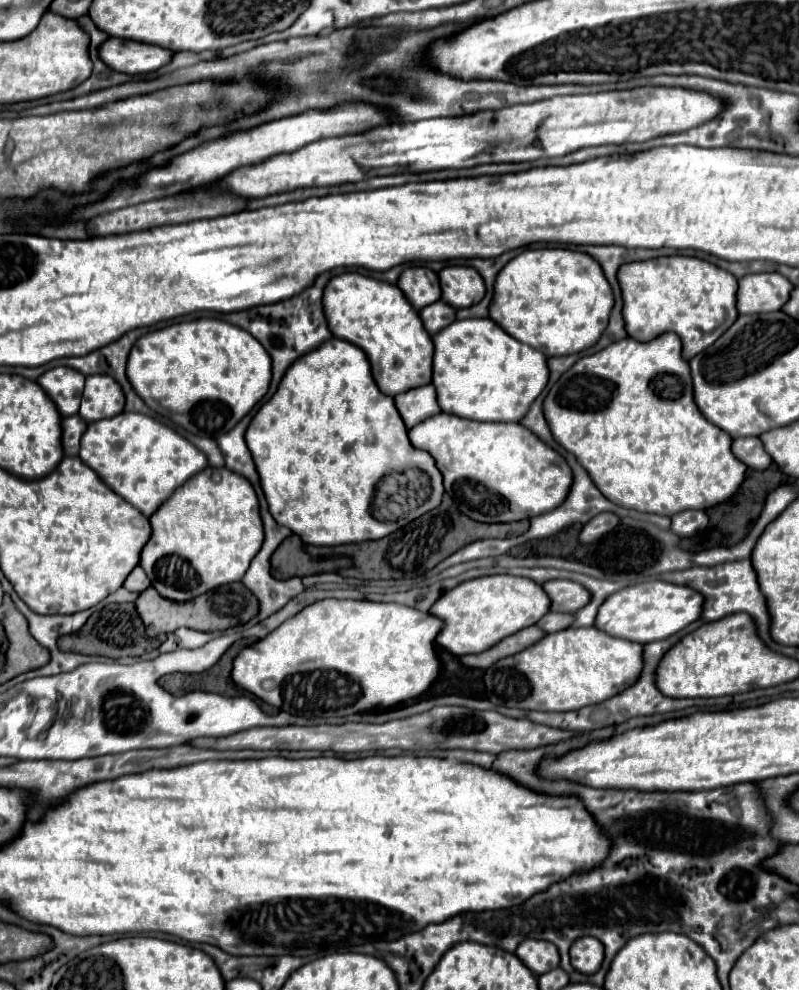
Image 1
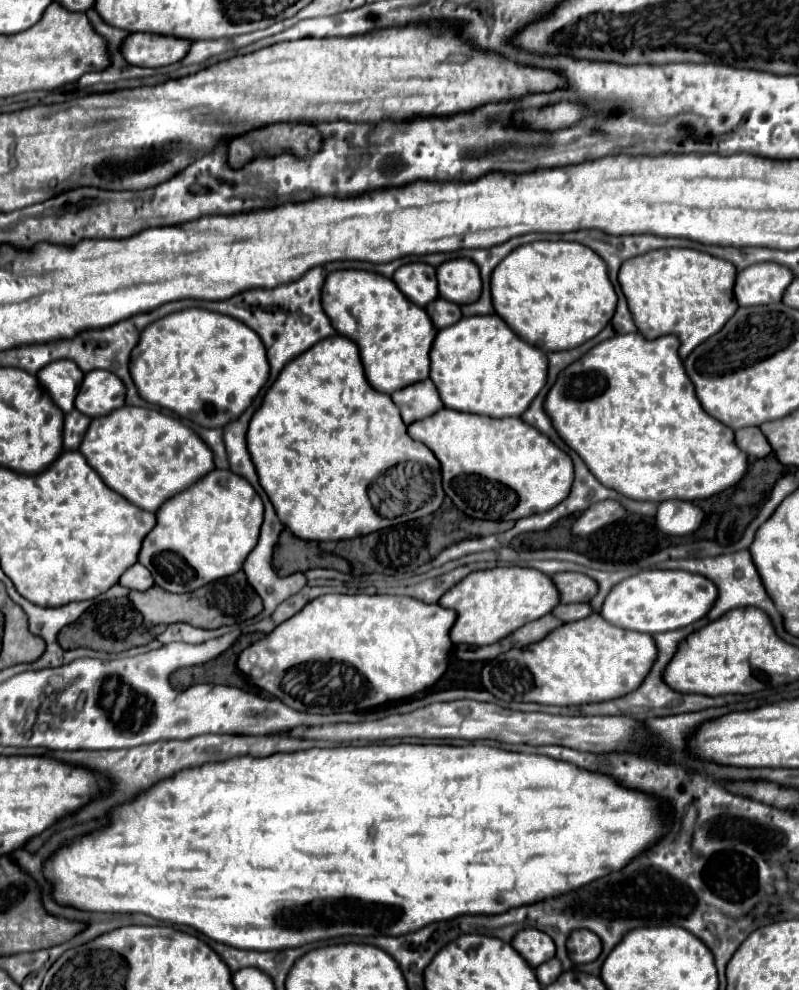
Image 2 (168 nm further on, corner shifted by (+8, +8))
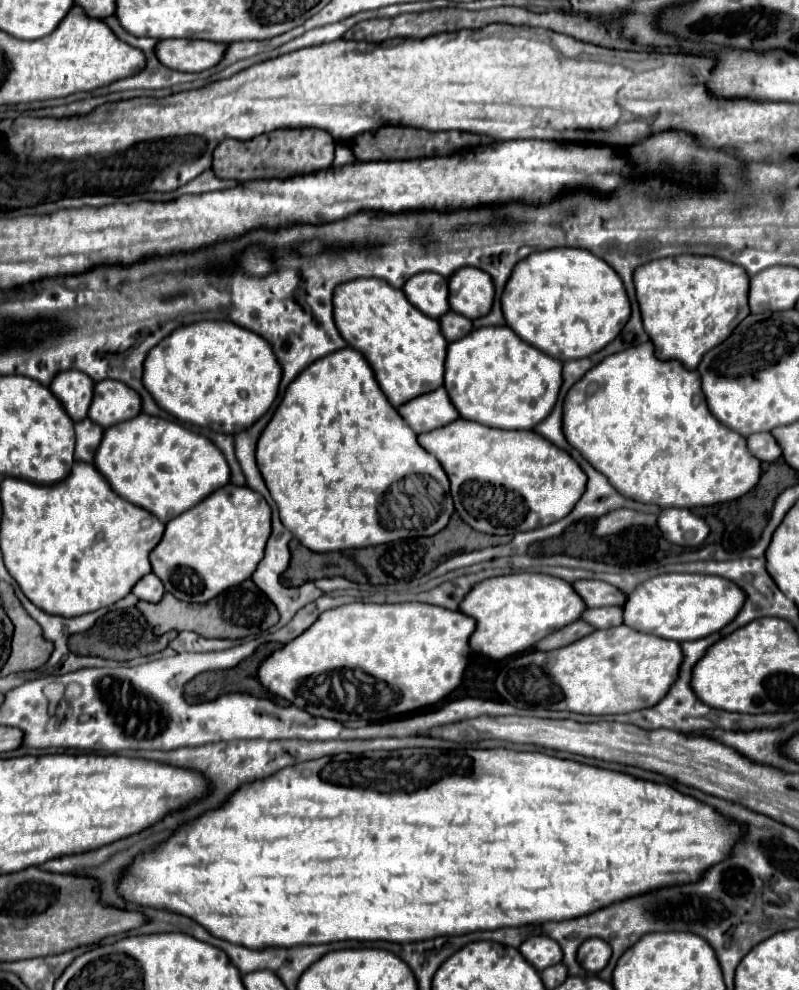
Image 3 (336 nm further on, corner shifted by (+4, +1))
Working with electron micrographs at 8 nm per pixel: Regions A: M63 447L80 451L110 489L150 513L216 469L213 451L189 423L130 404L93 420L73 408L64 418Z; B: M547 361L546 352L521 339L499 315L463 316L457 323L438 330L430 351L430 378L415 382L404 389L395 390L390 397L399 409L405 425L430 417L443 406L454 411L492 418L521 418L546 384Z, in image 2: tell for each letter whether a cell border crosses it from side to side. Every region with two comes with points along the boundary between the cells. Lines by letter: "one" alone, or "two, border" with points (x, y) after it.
A: two, border (92, 420), (86, 428), (78, 450)
B: two, border (430, 378), (438, 390), (438, 395), (444, 405)

